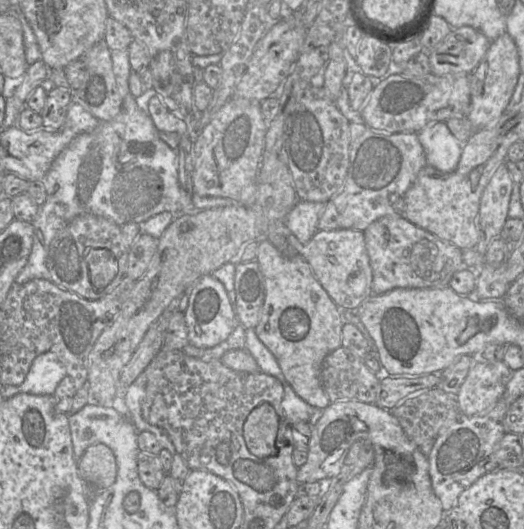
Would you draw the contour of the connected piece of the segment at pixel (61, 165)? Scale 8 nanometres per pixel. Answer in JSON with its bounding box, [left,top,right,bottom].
[16,49,236,284]

